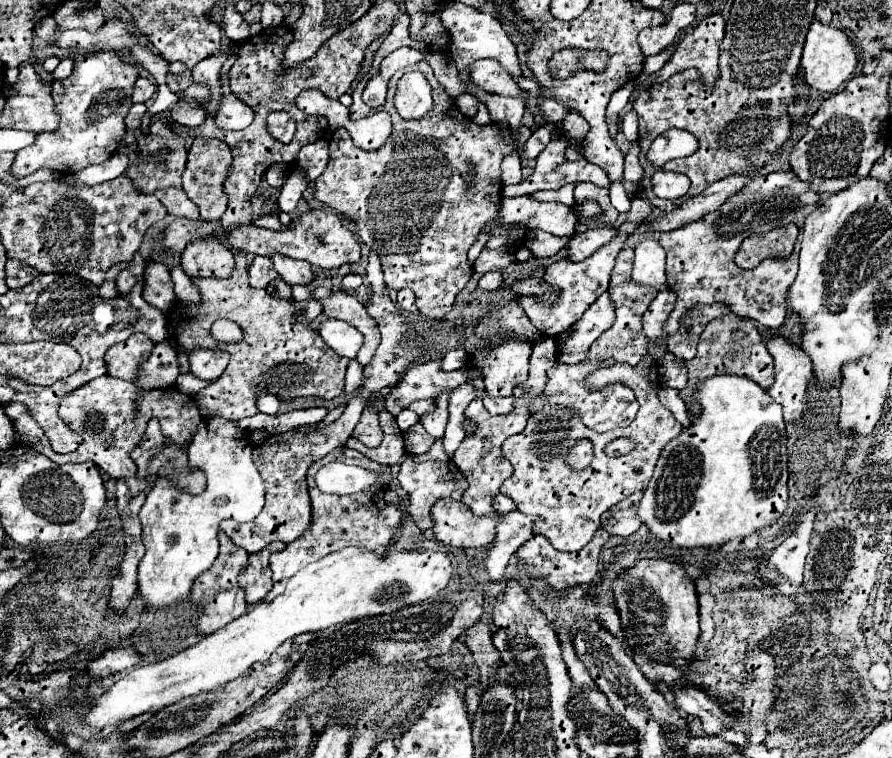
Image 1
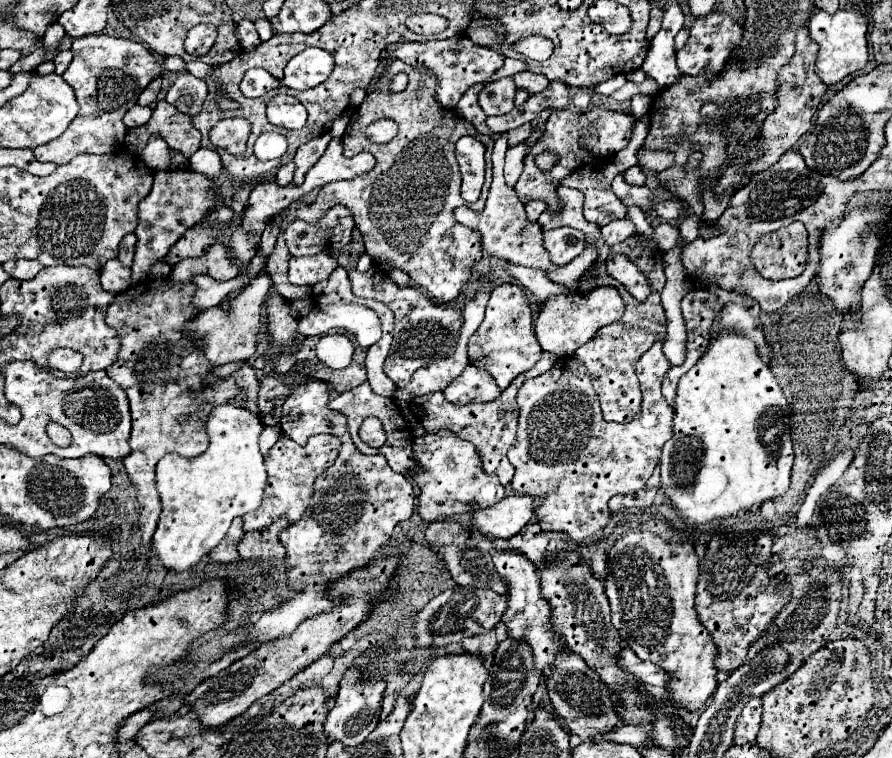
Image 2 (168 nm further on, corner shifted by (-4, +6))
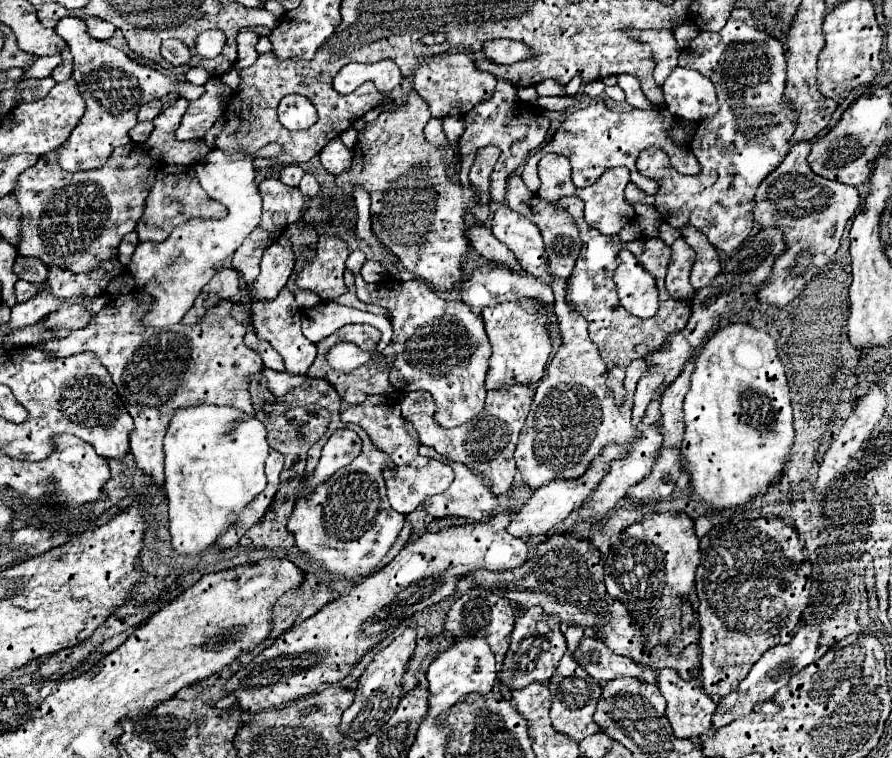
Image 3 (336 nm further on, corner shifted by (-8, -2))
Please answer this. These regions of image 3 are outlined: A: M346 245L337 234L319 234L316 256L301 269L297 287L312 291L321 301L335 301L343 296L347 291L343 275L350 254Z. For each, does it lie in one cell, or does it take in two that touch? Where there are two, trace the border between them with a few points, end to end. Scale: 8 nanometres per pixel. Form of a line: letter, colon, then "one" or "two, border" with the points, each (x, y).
A: one

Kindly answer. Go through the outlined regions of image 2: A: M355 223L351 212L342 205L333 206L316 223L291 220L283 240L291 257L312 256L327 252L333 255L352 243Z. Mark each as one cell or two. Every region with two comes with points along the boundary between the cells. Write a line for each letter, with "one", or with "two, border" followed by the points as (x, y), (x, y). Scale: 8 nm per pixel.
A: one

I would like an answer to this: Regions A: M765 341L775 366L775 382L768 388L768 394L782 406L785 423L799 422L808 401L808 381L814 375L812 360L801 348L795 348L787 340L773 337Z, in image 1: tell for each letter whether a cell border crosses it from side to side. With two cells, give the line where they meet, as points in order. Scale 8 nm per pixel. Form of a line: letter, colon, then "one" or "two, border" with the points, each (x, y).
A: one

